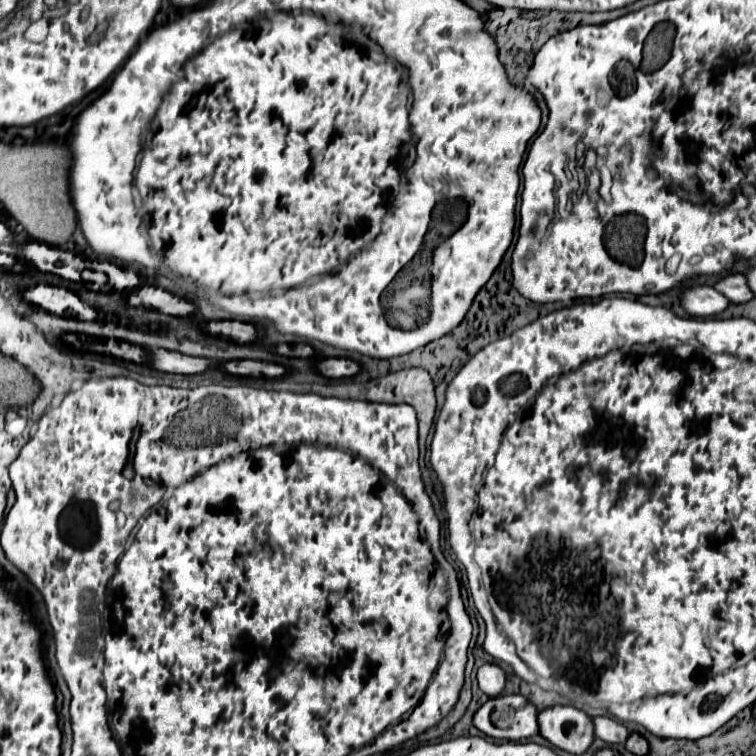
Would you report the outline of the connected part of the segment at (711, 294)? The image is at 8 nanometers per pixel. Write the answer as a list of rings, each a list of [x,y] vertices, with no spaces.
[[[695,286],[683,294],[683,308],[691,316],[717,316],[729,308],[729,298],[709,286]]]

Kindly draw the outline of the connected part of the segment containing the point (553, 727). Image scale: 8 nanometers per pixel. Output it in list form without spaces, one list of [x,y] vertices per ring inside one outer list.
[[[575,706],[545,708],[539,712],[539,724],[543,738],[571,754],[585,754],[595,740],[593,718]]]

